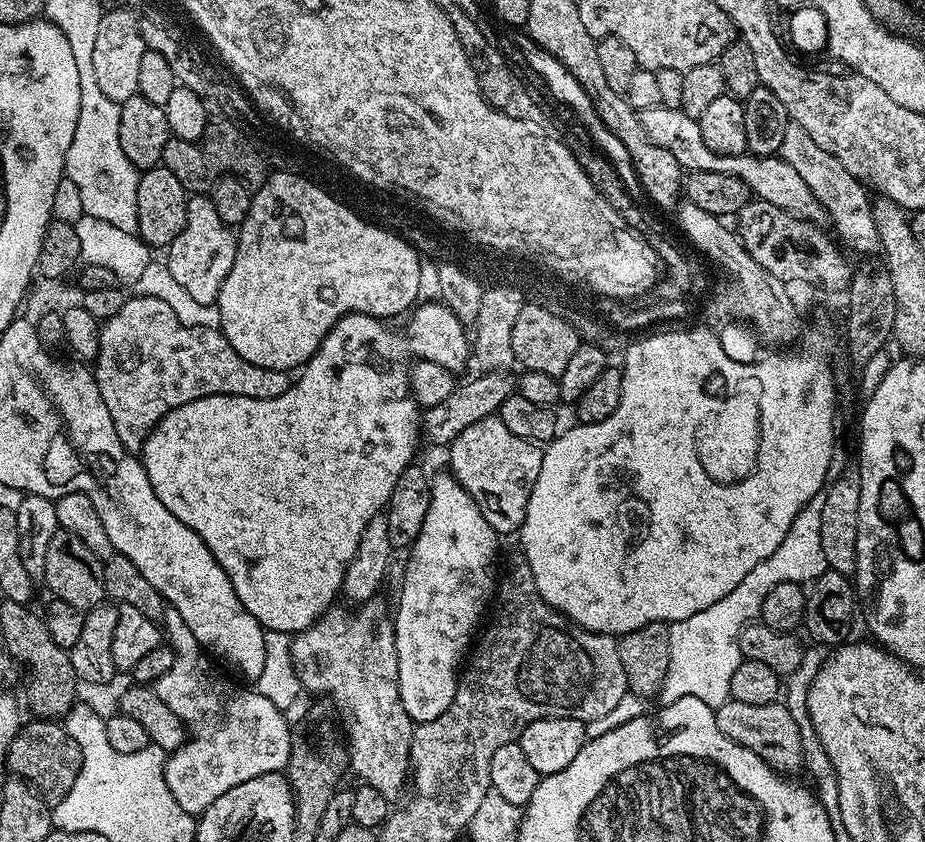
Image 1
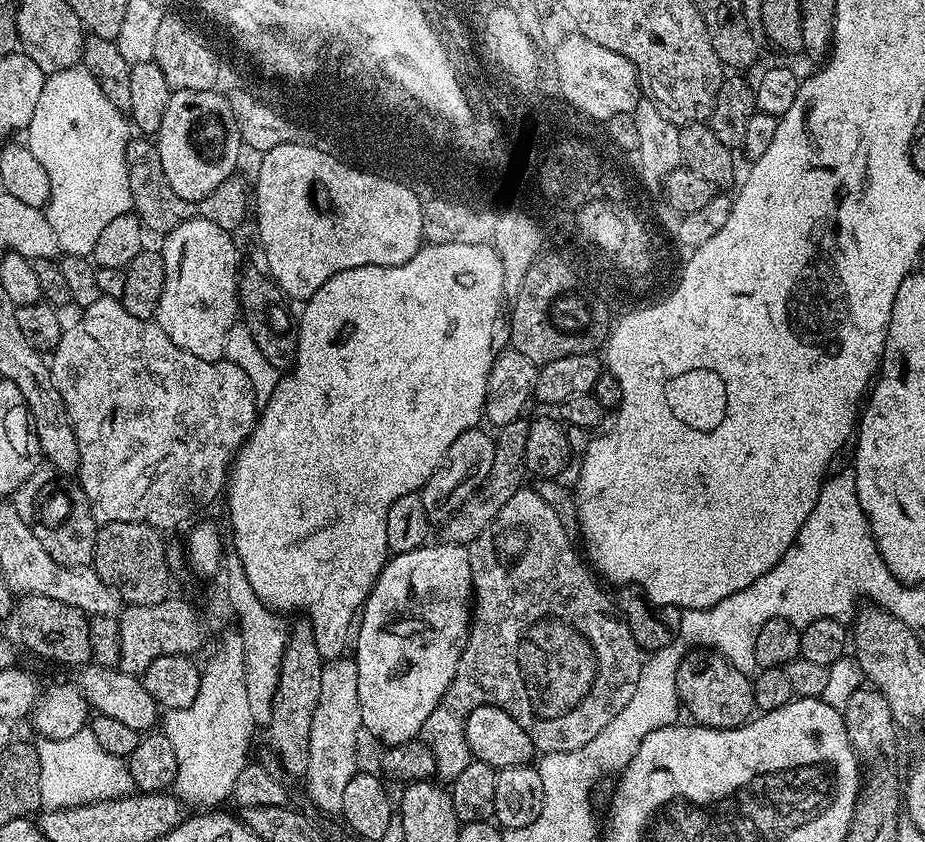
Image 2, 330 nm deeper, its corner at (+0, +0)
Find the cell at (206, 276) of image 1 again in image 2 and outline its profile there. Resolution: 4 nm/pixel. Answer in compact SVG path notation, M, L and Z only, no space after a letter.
M195 216L193 220L174 226L174 230L163 237L164 248L159 249L166 266L166 282L162 286L162 298L154 319L157 326L166 330L166 338L170 338L174 346L186 350L186 354L194 354L194 358L199 360L221 359L226 346L226 334L230 334L230 326L238 322L238 268L236 272L236 244L232 239L233 233L218 226L218 222Z

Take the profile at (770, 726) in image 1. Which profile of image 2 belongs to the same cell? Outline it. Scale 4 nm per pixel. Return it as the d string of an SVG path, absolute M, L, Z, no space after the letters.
M692 650L676 665L676 694L679 703L703 728L739 728L753 719L756 703L752 680L736 662L719 652Z

